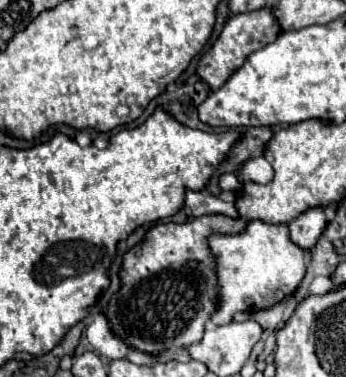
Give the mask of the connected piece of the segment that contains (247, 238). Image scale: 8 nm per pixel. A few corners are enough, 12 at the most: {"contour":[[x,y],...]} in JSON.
{"contour":[[287,226],[213,236],[213,324],[267,310],[305,276]]}

